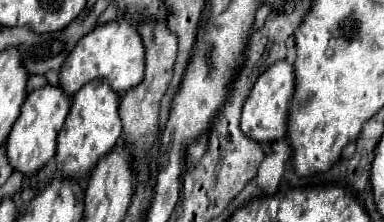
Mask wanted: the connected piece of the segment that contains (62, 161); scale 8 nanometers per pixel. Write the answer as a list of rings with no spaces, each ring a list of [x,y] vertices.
[[[93,80],[85,84],[77,94],[73,94],[71,110],[57,138],[55,164],[65,176],[81,178],[97,166],[99,158],[105,156],[117,144],[121,136],[119,120],[119,94],[105,80]]]

